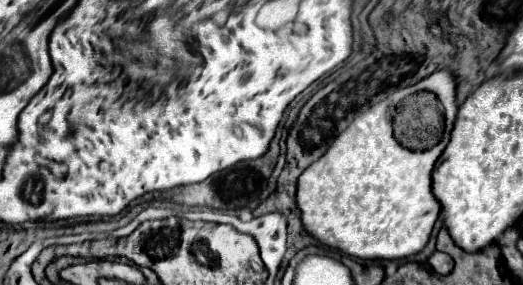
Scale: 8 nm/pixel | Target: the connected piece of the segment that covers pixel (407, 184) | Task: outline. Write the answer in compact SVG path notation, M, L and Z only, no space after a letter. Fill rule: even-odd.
M440 69L440 71L434 71L432 75L424 77L422 81L418 81L418 83L414 83L410 87L396 89L388 99L372 105L368 111L358 115L346 127L346 131L342 131L334 139L330 149L318 161L314 161L298 179L296 201L298 201L298 207L302 211L304 229L312 237L316 237L320 243L324 243L328 247L334 247L334 249L340 249L340 251L344 251L348 255L354 255L354 257L360 257L360 259L404 259L404 257L420 253L426 247L426 243L430 239L430 233L434 229L434 223L440 217L442 207L440 207L438 199L432 193L432 169L434 169L436 159L442 155L442 151L446 149L446 145L450 141L450 131L452 131L452 125L454 125L454 119L456 119L456 111L458 111L458 107L456 107L456 79L448 69Z

